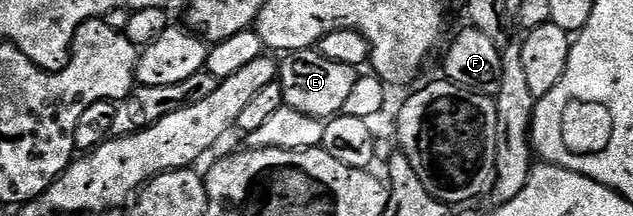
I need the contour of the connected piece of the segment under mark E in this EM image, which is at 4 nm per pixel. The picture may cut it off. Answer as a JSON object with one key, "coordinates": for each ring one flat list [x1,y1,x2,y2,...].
{"coordinates":[[316,48,293,50,285,53,278,62,278,81,284,105,321,120,334,118,343,111,357,77,357,67,338,64,338,60,326,60]]}

